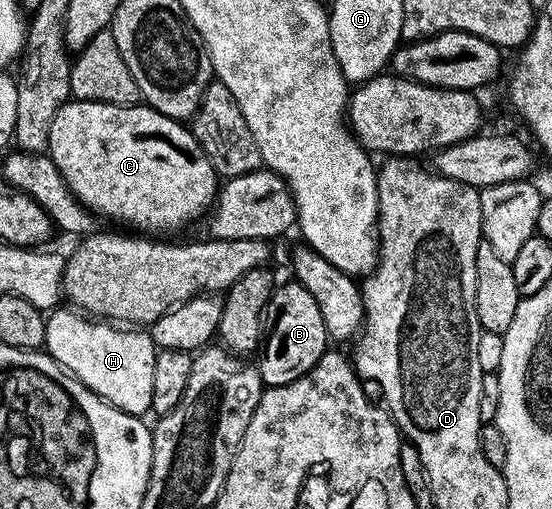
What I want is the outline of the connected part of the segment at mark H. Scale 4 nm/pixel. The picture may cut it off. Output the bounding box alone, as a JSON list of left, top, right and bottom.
[45,307,158,417]

